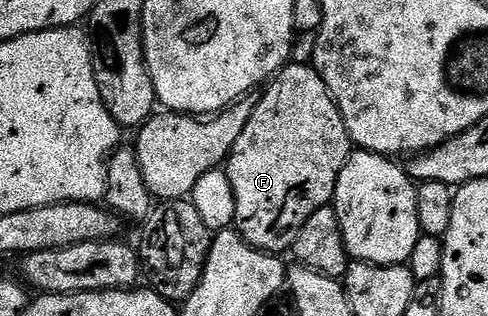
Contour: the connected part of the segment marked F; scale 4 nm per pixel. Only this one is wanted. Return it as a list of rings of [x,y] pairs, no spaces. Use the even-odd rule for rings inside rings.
[[[311,64],[285,65],[259,94],[254,115],[250,115],[250,123],[246,123],[226,162],[226,172],[234,191],[234,228],[240,238],[263,253],[280,255],[283,249],[284,252],[291,250],[298,231],[302,231],[302,223],[335,198],[338,175],[353,149],[346,123],[318,71]]]

